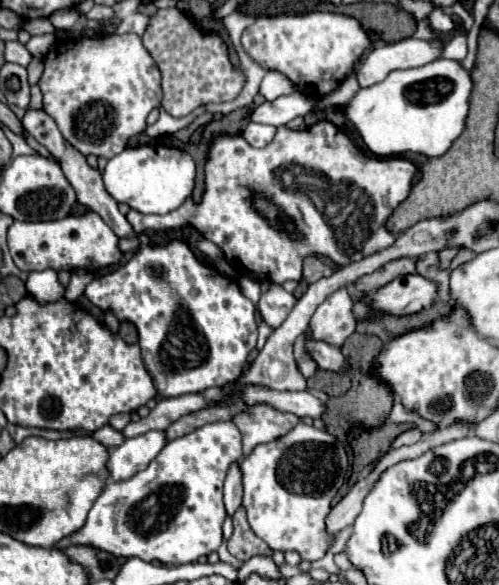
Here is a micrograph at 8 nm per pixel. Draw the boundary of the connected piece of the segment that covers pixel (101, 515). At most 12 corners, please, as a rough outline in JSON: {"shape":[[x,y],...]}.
{"shape":[[234,421],[108,481],[54,549],[180,565],[222,543]]}

